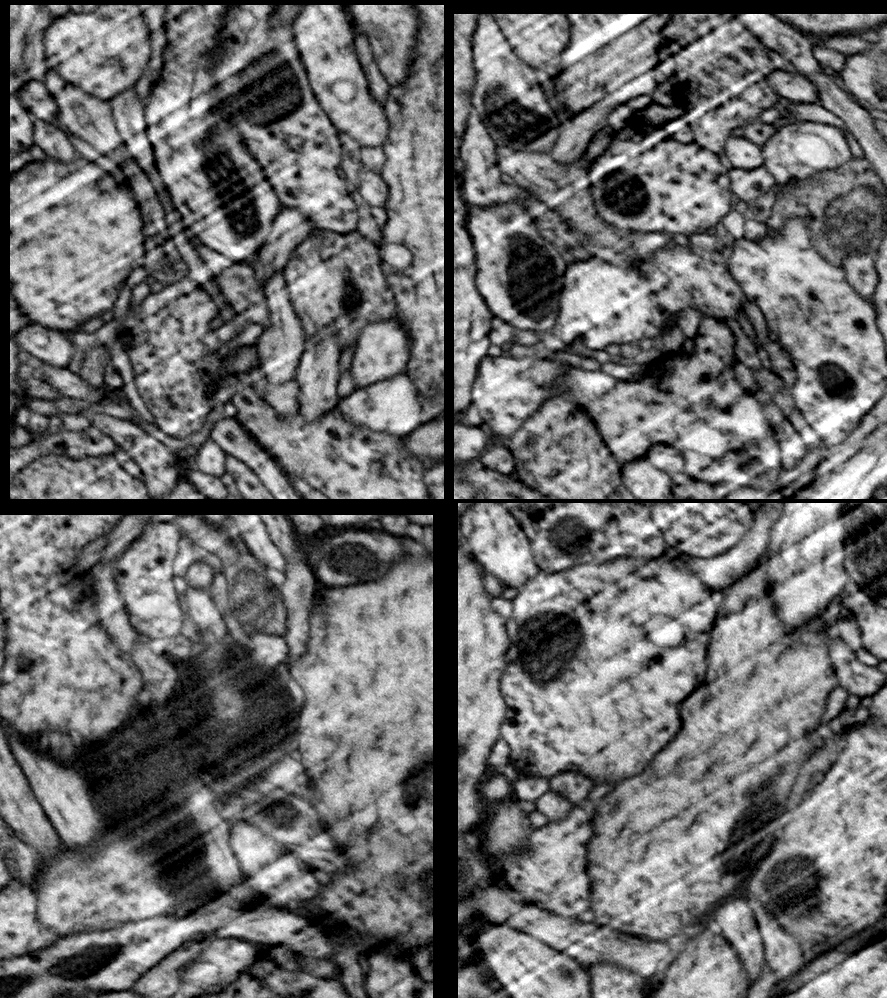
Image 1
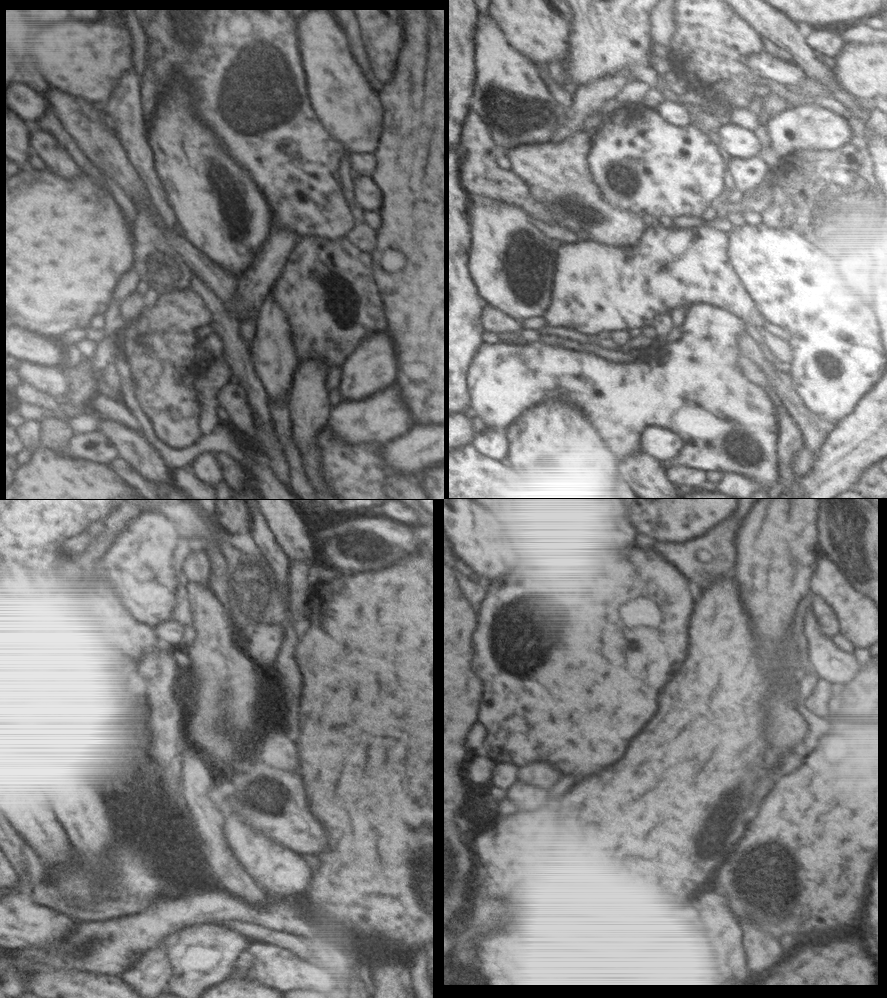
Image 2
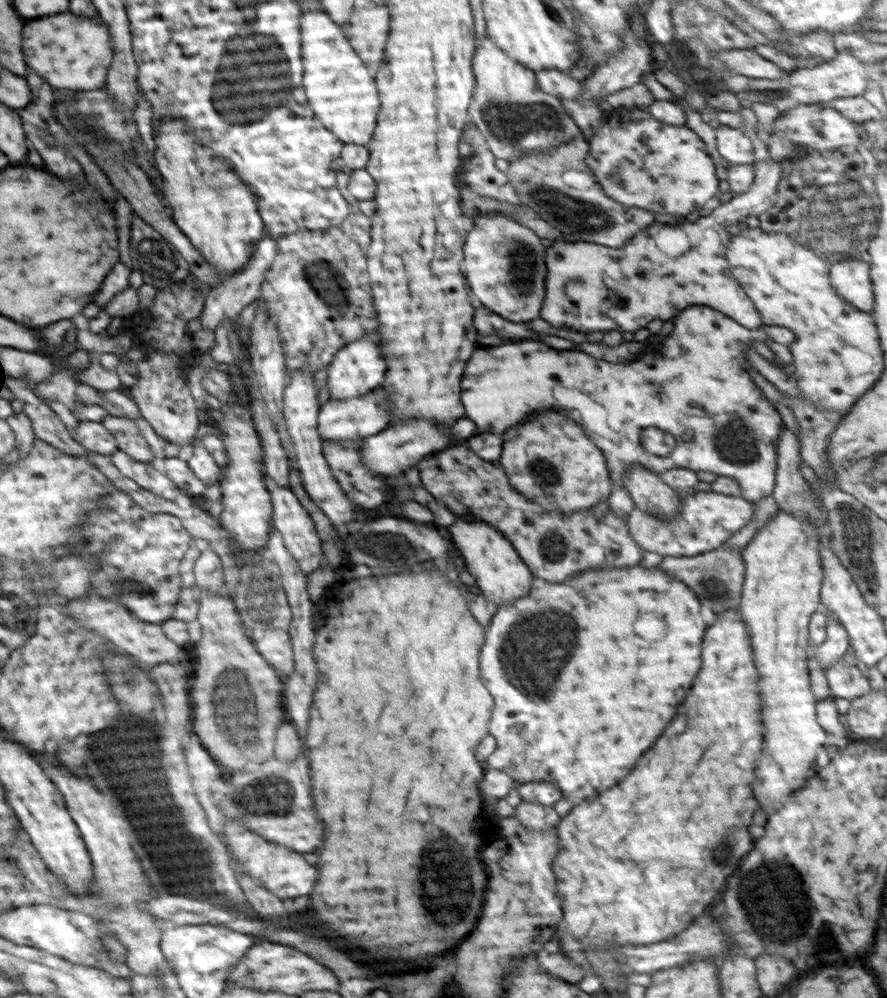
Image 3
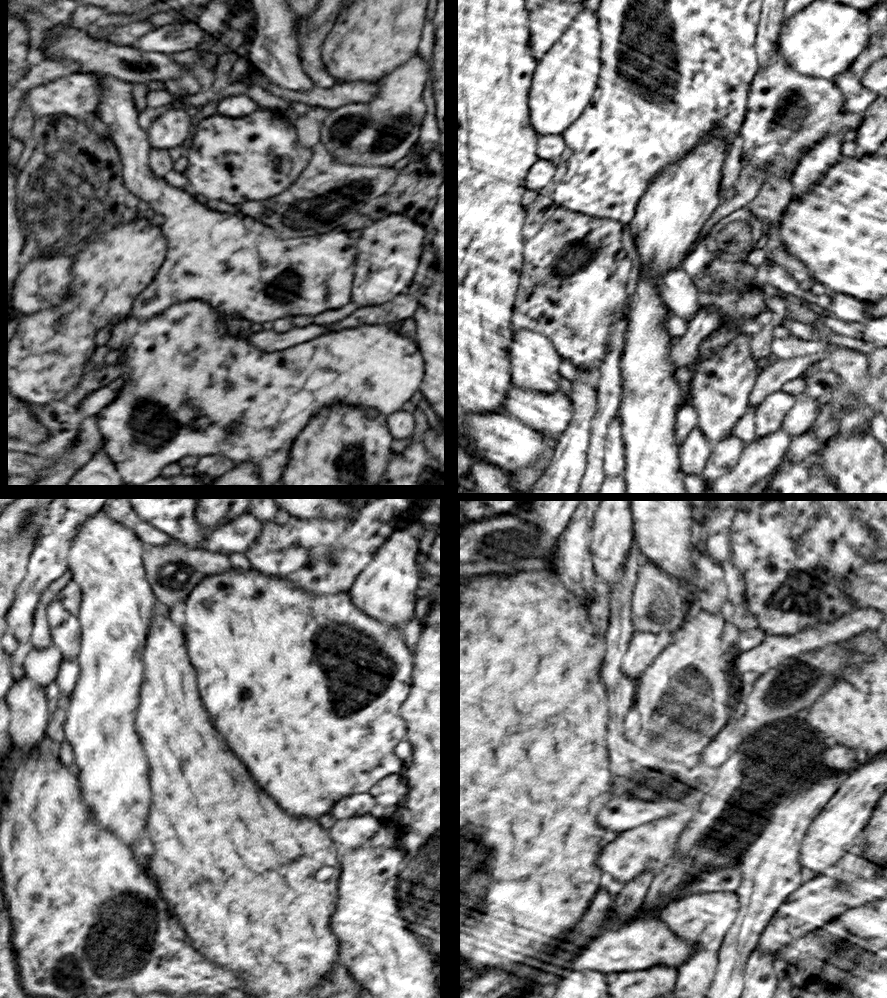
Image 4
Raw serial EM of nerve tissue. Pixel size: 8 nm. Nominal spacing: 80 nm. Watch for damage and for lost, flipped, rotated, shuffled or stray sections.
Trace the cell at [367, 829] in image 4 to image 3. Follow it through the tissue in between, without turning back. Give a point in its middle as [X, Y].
[536, 817]

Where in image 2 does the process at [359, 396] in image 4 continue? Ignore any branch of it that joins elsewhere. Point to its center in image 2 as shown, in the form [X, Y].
[621, 400]

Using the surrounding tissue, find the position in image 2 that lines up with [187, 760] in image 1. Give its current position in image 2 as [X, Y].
[187, 746]

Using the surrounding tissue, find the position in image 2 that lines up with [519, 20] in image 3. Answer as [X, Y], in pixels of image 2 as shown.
[524, 19]

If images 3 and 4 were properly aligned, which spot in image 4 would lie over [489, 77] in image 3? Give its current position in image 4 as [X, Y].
[415, 79]

